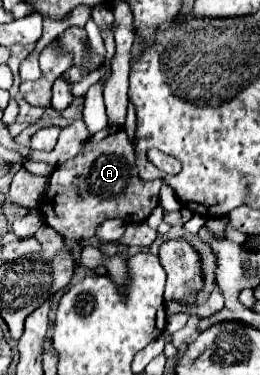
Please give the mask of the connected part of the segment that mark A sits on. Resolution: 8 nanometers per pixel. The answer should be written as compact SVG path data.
M108 125L106 129L98 131L94 139L88 139L80 153L62 165L58 165L50 175L50 193L54 195L50 199L50 209L42 209L38 205L38 211L48 227L64 235L66 239L90 239L96 233L96 227L106 219L122 219L124 223L142 223L150 215L150 211L158 205L158 191L162 187L162 181L150 181L144 183L138 179L138 169L134 165L134 149L126 135L124 127Z

